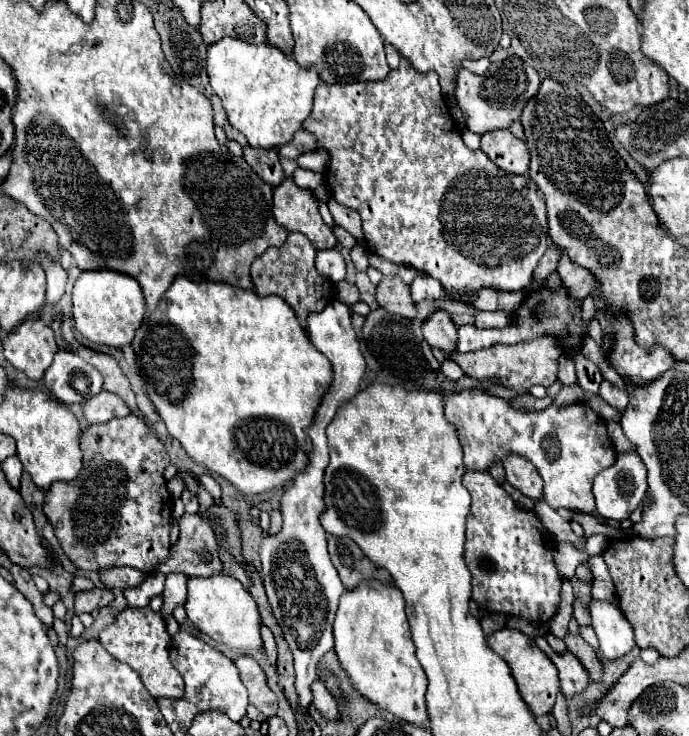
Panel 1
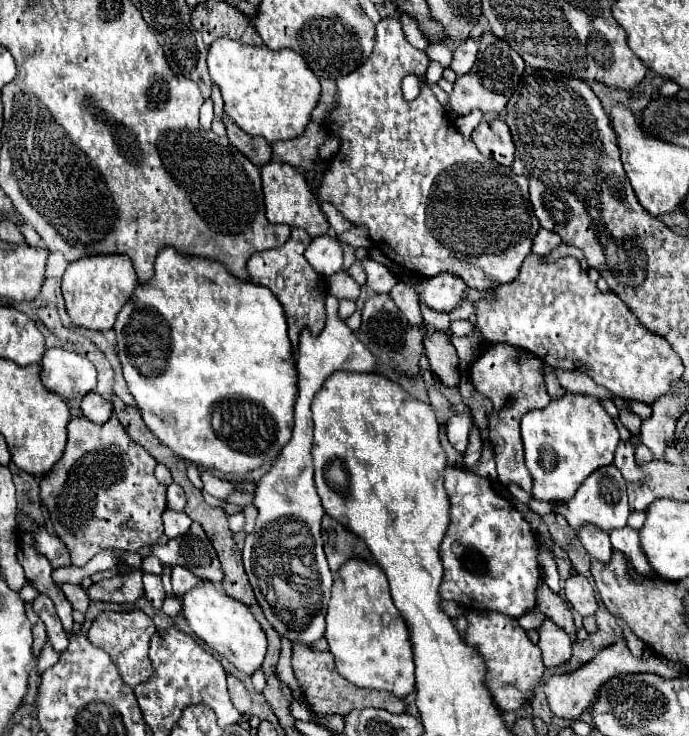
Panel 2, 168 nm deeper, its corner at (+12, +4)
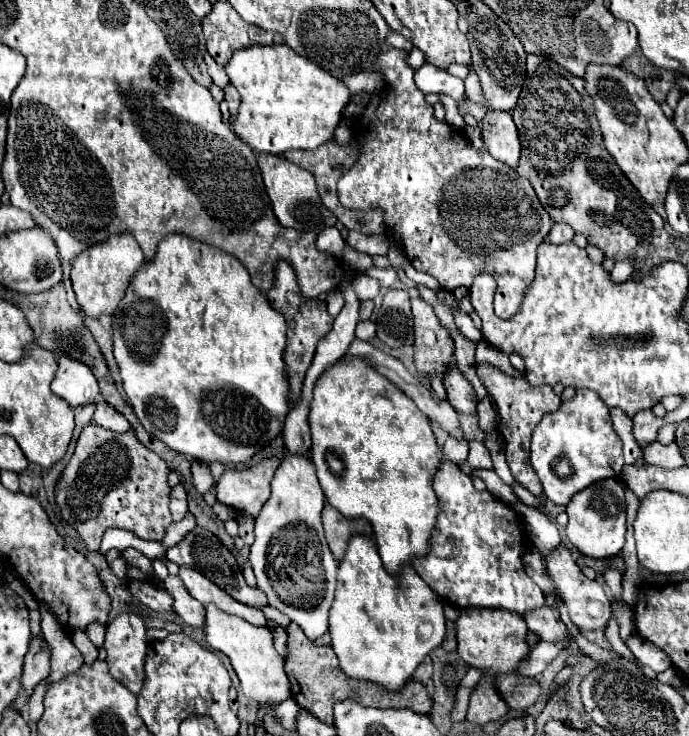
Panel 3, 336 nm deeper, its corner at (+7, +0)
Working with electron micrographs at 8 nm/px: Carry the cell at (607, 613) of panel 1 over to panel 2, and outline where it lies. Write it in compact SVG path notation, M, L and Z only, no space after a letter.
M572 575L566 579L566 597L568 603L582 615L594 615L598 609L596 597L594 597L594 589L590 585L590 581L584 575Z

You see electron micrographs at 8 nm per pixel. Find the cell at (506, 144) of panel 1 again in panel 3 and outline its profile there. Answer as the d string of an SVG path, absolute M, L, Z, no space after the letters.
M489 111L481 121L481 139L487 151L509 167L517 167L519 161L519 135L509 113Z

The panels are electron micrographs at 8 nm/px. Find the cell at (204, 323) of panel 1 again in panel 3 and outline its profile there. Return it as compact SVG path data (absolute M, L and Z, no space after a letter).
M169 235L159 243L155 263L145 263L141 271L131 279L131 285L125 293L125 299L121 301L121 307L117 309L117 315L113 315L113 353L121 371L123 389L129 397L129 403L145 427L145 431L159 441L163 441L173 451L193 457L197 461L203 461L207 465L211 463L223 463L223 465L237 465L237 463L249 463L261 449L269 447L283 431L285 417L289 413L289 379L285 377L285 345L287 345L287 323L277 309L273 309L271 301L251 283L251 277L247 269L231 255L209 247L205 243L199 243L195 239L183 237L183 235Z

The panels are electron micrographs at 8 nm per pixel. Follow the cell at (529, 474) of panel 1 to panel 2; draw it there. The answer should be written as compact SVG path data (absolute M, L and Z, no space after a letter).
M496 343L488 349L484 349L476 361L472 363L470 377L482 395L486 395L494 411L490 413L490 443L494 451L494 461L498 469L498 481L502 485L508 485L510 481L520 485L524 491L532 491L532 475L528 473L524 465L524 447L520 439L520 419L524 413L532 409L542 409L550 397L546 393L546 383L544 377L540 375L542 361L534 359L534 355L528 355L528 359L520 359L518 351L512 345Z

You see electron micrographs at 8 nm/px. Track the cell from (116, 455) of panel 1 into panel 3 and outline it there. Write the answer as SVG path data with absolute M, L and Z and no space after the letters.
M89 423L77 439L75 453L55 485L55 501L61 517L71 523L87 551L97 551L109 527L125 529L147 541L161 541L169 527L167 463L139 443L135 431L115 433Z

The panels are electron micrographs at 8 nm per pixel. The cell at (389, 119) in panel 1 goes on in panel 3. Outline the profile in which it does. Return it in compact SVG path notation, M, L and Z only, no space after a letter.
M387 49L373 63L373 71L383 75L383 89L369 93L371 99L357 120L355 134L361 145L360 154L355 165L337 183L339 201L345 209L353 211L383 211L387 233L401 239L411 265L435 277L445 291L453 291L455 287L469 289L479 273L489 273L495 279L503 277L505 287L501 283L499 289L511 289L511 293L497 293L503 299L497 299L495 315L511 319L535 279L537 247L551 229L551 217L541 207L527 179L493 159L487 151L477 151L463 131L455 131L445 121L435 119L433 105L425 101L413 83L415 71L409 67L407 57L407 51Z

